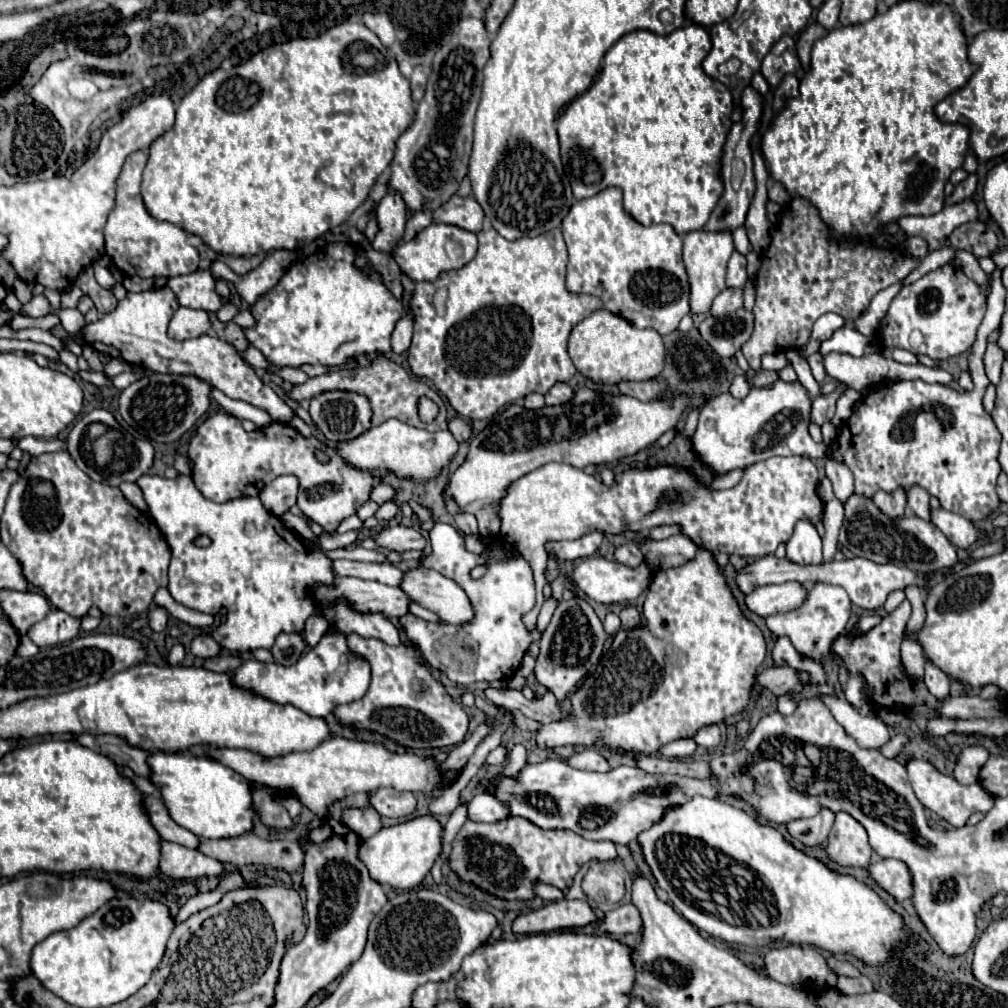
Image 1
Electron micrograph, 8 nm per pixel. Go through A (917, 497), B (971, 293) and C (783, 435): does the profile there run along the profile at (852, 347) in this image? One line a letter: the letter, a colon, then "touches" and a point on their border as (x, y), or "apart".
A: apart
B: touches (875, 342)
C: apart

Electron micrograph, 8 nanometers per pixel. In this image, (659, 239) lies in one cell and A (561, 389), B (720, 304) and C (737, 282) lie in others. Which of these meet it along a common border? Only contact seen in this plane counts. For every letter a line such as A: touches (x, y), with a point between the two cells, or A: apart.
A: apart
B: apart
C: apart

